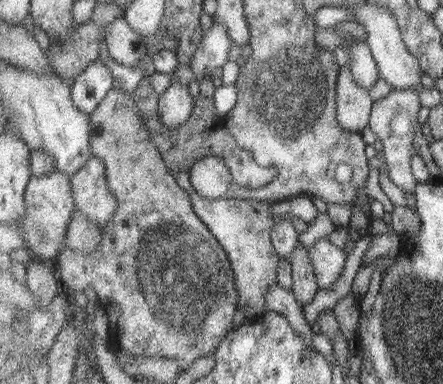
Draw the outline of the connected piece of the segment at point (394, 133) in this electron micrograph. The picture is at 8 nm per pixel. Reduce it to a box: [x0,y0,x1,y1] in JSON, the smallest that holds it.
[371,89,420,209]

